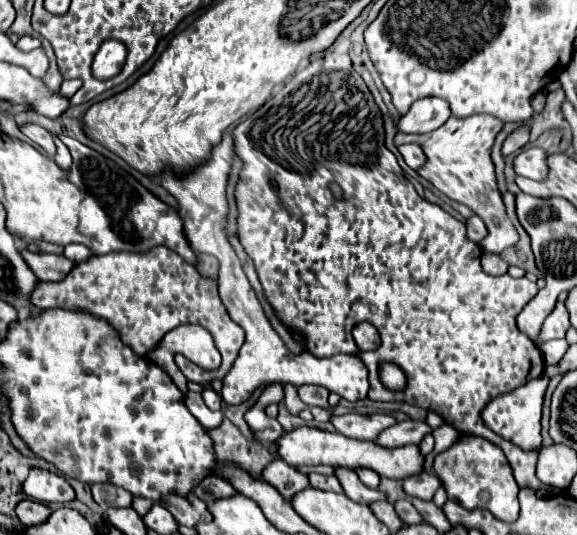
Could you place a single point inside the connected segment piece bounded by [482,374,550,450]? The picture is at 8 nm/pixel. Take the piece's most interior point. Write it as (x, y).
(516, 415)

